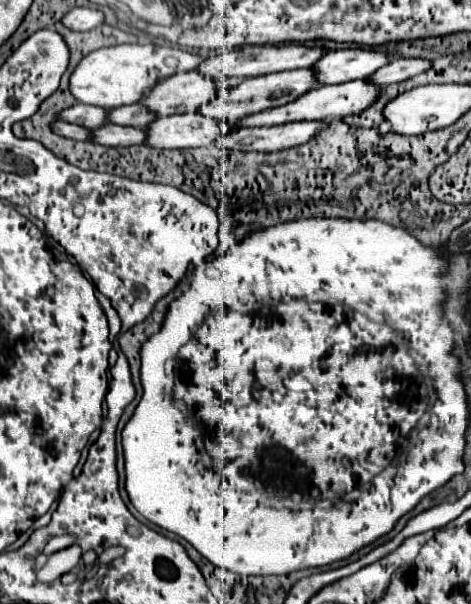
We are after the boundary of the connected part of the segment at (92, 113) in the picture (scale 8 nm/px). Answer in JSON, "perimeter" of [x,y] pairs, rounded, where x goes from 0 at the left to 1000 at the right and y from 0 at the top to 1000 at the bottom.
{"perimeter":[[[163,171],[146,180],[138,180],[125,190],[125,197],[146,200],[146,204],[163,204],[163,207],[176,207],[176,210],[189,210],[189,214],[210,214],[210,210],[227,207],[227,184],[231,180],[219,180],[219,177]]]}

